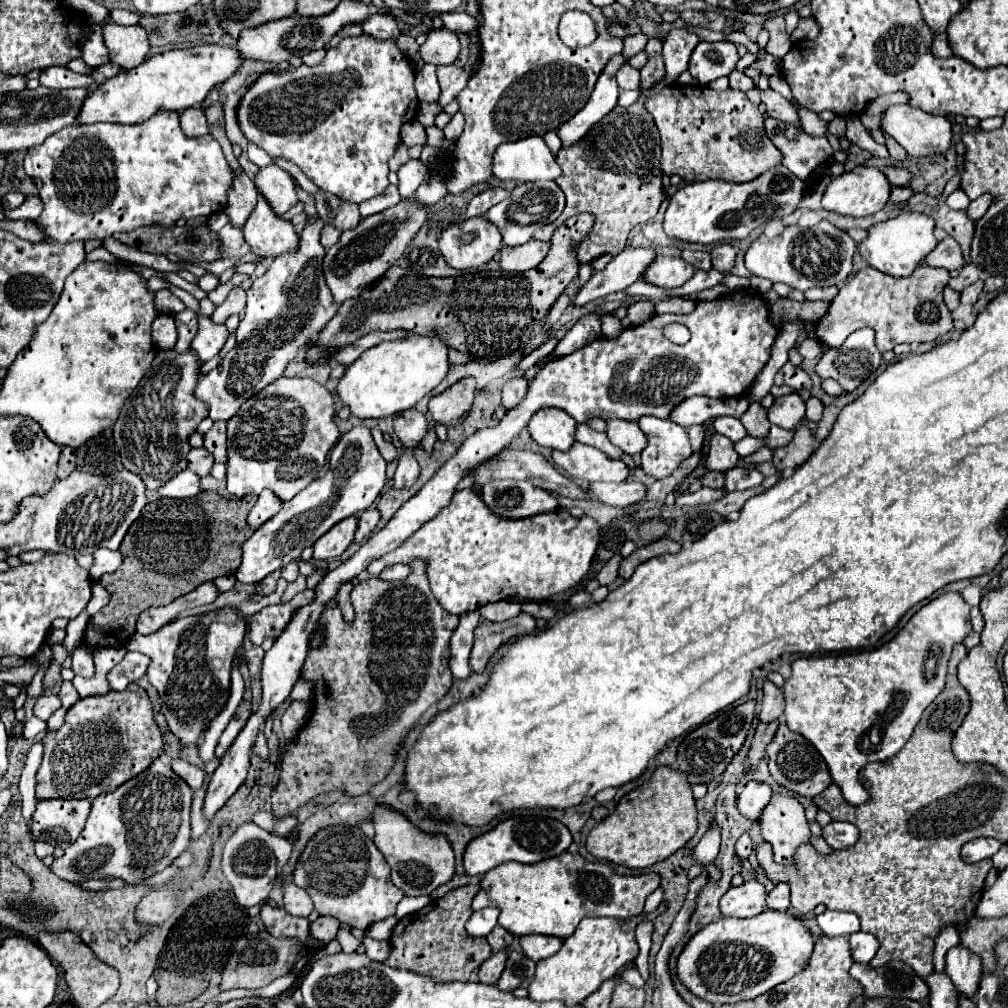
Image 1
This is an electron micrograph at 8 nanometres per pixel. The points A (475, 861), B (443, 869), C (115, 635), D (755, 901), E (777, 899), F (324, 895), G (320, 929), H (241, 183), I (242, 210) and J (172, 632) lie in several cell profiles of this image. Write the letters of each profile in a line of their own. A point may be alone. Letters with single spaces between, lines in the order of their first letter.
A
B
C
D
E
F
G
H I
J

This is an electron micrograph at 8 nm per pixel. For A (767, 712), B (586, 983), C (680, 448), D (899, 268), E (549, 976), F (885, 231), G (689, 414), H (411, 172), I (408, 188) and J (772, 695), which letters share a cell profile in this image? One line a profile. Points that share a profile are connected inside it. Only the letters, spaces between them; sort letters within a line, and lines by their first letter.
A J
B E
C
D F
G
H I

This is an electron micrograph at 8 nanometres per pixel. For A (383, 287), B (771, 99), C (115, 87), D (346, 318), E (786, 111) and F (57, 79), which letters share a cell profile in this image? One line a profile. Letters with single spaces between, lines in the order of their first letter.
A D
B E
C
F

